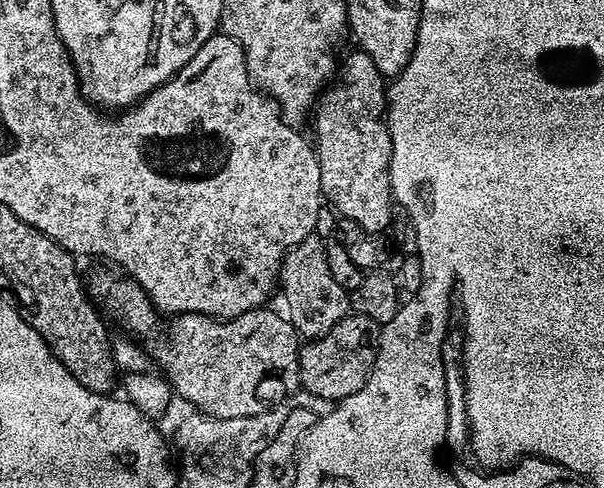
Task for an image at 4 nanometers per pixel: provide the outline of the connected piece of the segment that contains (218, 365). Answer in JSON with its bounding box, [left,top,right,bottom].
[150,306,302,422]

